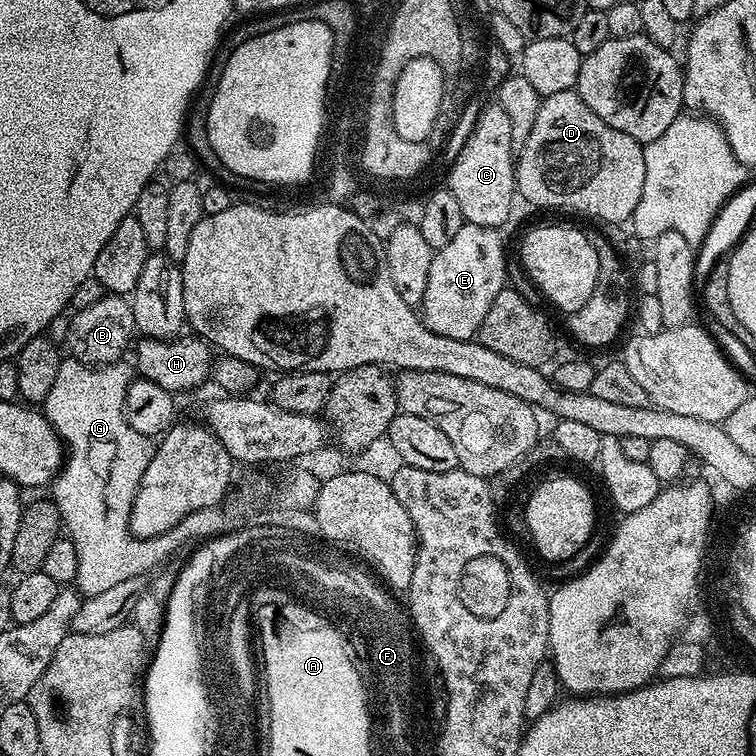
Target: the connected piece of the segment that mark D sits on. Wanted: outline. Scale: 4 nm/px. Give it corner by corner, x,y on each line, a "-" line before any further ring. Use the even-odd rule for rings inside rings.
574,90
543,97
538,106
538,118
534,118
534,130
530,138
518,149
516,160
516,190
519,199
536,208
557,208
560,212
577,212
604,224
620,224
631,221
634,210
642,198
642,186
646,186
646,158
644,145
614,130

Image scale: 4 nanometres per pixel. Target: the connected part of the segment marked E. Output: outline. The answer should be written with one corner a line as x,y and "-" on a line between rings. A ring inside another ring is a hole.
464,223
462,230
458,230
457,236
447,246
433,251
430,282
422,305
422,319
431,332
459,340
471,340
479,333
482,318
486,318
486,310
490,310
490,302
494,302
498,290
506,287
507,280
504,279
508,276
508,260
504,257
504,240
500,235
497,229

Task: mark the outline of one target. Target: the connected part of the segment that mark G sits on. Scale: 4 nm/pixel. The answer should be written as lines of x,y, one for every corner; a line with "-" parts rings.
64,358
60,361
60,369
58,370
58,378
54,378
54,386
50,386
50,397
58,398
60,396
60,416
64,420
68,420
68,436
66,432
66,476
68,472
68,504
72,508
76,508
76,533
74,539
76,541
76,549
78,550
78,574
76,575
74,584
78,589
81,597
93,596
94,594
102,594
102,590
110,590
110,586
117,585
118,582
126,582
128,578
135,576
148,576
155,573
161,567
159,565
163,560
168,560
187,540
194,536
200,536
202,529
194,526
190,522
185,522
174,526
168,532
163,532
160,536
155,536
149,540
138,540
132,535
130,526
130,510
132,503
136,497
138,486
142,482
142,476
146,474
146,466
150,466
150,458
154,451
154,444
151,439
142,434
138,434
138,430
134,430
134,426
130,426
124,417
124,399
126,398
126,390
130,383
130,375
123,368
123,363
105,364
103,366
93,366
84,364
82,361
75,358

